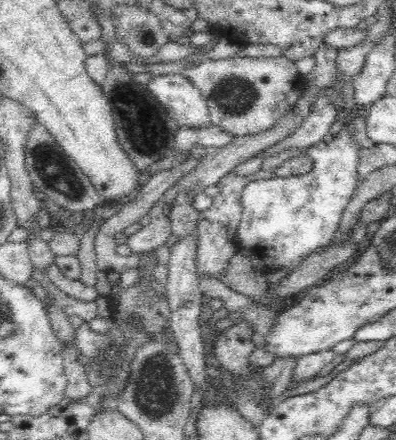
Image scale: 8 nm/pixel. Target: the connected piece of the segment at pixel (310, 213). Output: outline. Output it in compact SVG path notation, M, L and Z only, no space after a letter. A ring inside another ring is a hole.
M353 119L345 120L341 131L333 136L331 142L321 142L305 149L291 148L282 151L272 157L262 160L263 168L270 170L270 173L283 162L299 155L308 156L312 159L312 169L303 176L285 176L285 178L273 178L269 175L267 178L258 179L247 184L242 192L242 219L235 234L234 250L235 253L249 256L251 265L255 272L268 274L270 278L280 279L293 272L297 265L313 252L317 252L323 246L333 244L331 239L333 234L340 226L342 212L345 210L347 203L351 200L353 193L358 185L358 160L359 160L359 143L351 135L347 127Z

